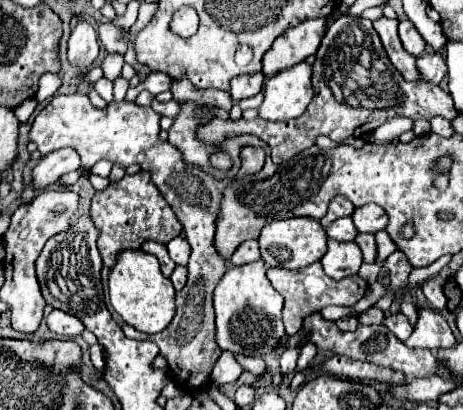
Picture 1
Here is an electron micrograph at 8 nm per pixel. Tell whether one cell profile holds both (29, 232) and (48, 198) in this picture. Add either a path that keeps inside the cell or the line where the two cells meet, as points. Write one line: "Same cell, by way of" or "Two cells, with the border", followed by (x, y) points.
Same cell, by way of (38, 216)

